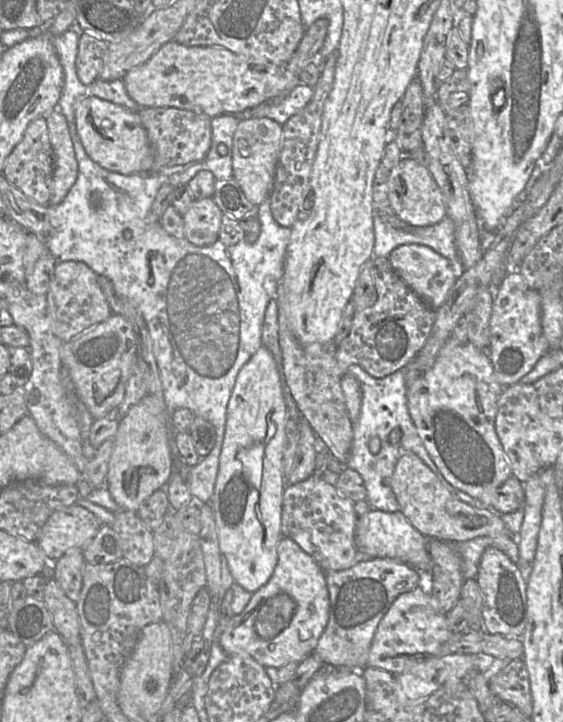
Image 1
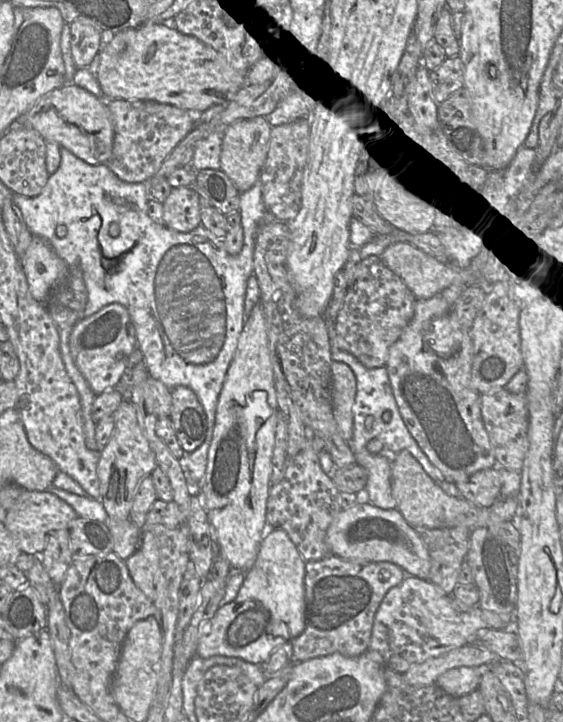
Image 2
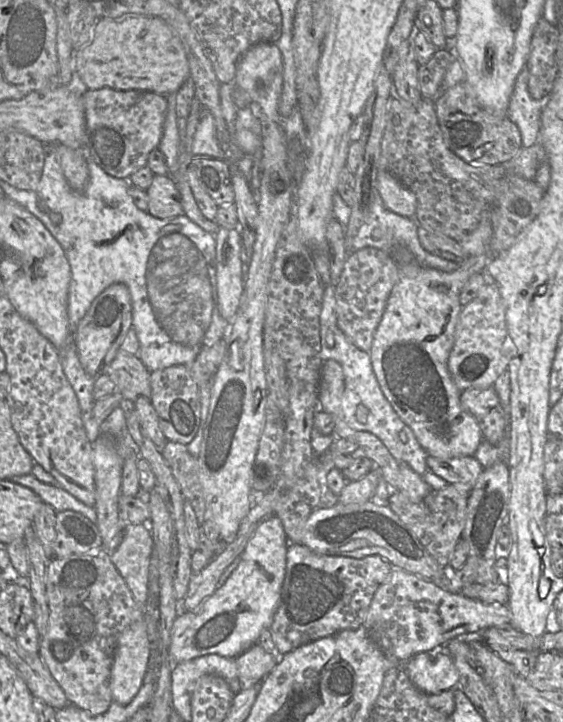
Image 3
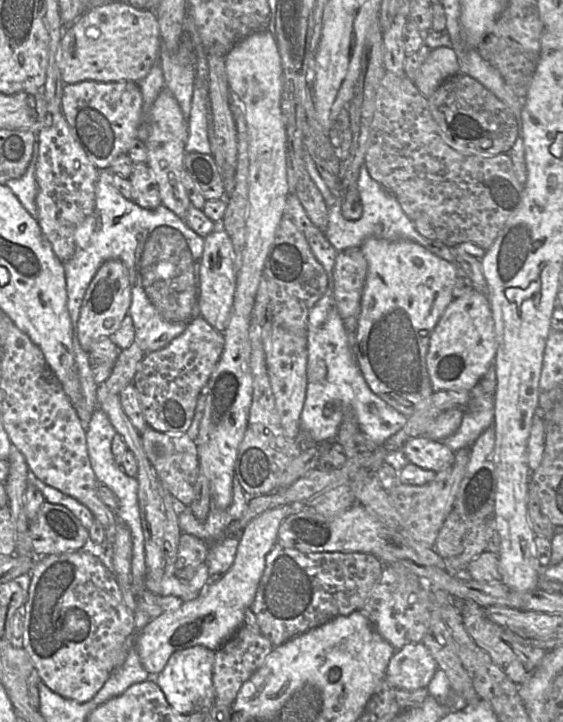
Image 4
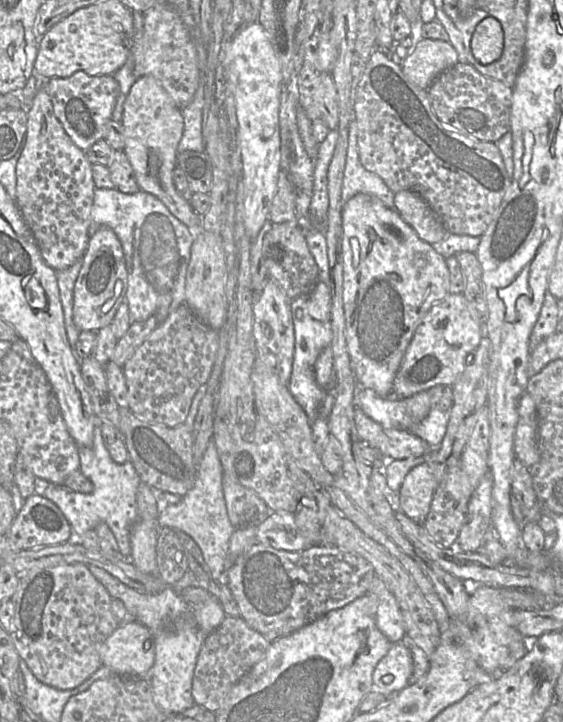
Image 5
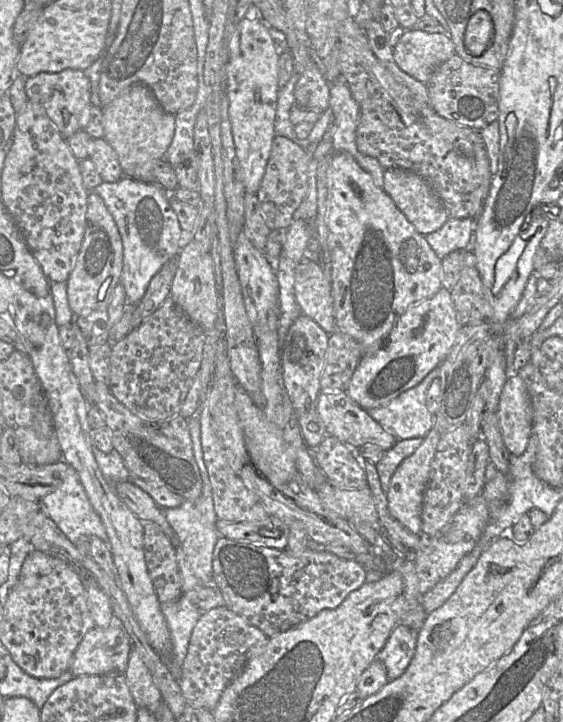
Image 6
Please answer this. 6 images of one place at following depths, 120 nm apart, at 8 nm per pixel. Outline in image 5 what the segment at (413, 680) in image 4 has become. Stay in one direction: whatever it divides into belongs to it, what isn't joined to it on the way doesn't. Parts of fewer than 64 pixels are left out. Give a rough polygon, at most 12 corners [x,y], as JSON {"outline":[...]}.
{"outline":[[394,643],[372,675],[372,691],[392,695],[410,683],[412,652]]}

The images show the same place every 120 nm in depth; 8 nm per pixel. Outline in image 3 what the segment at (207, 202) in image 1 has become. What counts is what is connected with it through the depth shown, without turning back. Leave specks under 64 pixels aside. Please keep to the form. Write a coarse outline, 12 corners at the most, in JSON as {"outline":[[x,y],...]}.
{"outline":[[154,175],[146,193],[150,215],[184,215],[170,176]]}

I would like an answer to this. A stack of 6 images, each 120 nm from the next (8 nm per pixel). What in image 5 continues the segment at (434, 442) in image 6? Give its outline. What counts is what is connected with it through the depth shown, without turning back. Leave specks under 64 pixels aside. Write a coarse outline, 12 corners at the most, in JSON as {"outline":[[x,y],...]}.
{"outline":[[435,450],[408,472],[398,491],[400,510],[424,523],[438,486]]}

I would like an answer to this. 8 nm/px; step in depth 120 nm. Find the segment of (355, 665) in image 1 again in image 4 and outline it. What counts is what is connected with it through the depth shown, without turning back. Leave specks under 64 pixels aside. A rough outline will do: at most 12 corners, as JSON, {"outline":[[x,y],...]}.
{"outline":[[276,544],[249,610],[280,646],[361,611],[385,564]]}

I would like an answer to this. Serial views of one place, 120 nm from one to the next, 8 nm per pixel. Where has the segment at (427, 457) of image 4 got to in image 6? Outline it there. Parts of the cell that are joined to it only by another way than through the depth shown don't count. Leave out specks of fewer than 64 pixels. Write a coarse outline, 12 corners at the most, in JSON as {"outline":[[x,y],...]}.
{"outline":[[321,391],[327,434],[387,451],[398,440],[345,391]]}

